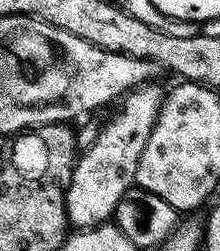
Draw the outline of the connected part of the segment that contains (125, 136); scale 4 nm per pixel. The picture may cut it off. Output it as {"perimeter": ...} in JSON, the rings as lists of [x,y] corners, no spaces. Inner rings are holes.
{"perimeter":[[[150,81],[125,92],[116,104],[117,112],[102,125],[101,132],[93,139],[93,144],[86,151],[84,148],[76,156],[71,181],[65,188],[65,212],[69,218],[70,228],[97,227],[100,223],[110,222],[116,216],[119,201],[134,186],[143,145],[147,145],[147,137],[151,137],[151,129],[155,125],[157,114],[161,108],[163,91],[160,91],[156,87],[157,85],[156,82]]]}

